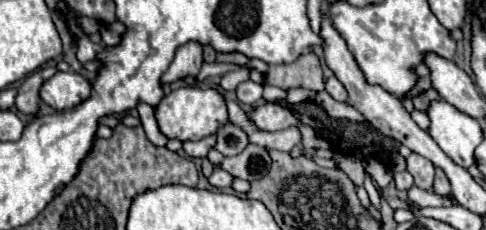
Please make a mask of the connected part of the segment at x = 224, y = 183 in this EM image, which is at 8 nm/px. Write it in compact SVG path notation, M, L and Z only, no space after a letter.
M216 166L214 172L212 172L212 176L210 176L208 180L210 180L210 184L214 184L214 186L218 186L218 188L228 188L228 186L232 184L234 176L228 174L226 170L222 170L220 166Z

